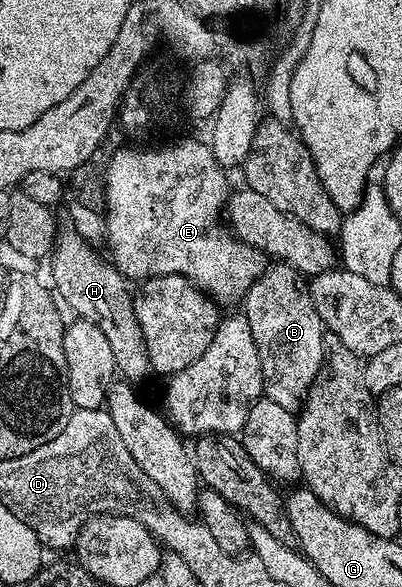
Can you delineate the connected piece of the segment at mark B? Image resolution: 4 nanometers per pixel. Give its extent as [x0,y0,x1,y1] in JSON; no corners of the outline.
[242,261,326,412]

